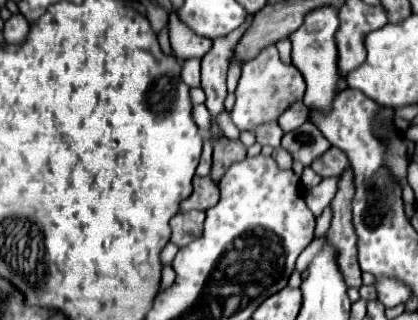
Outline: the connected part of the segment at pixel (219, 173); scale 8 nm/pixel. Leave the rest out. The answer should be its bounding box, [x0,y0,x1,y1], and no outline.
[211,138,247,182]

